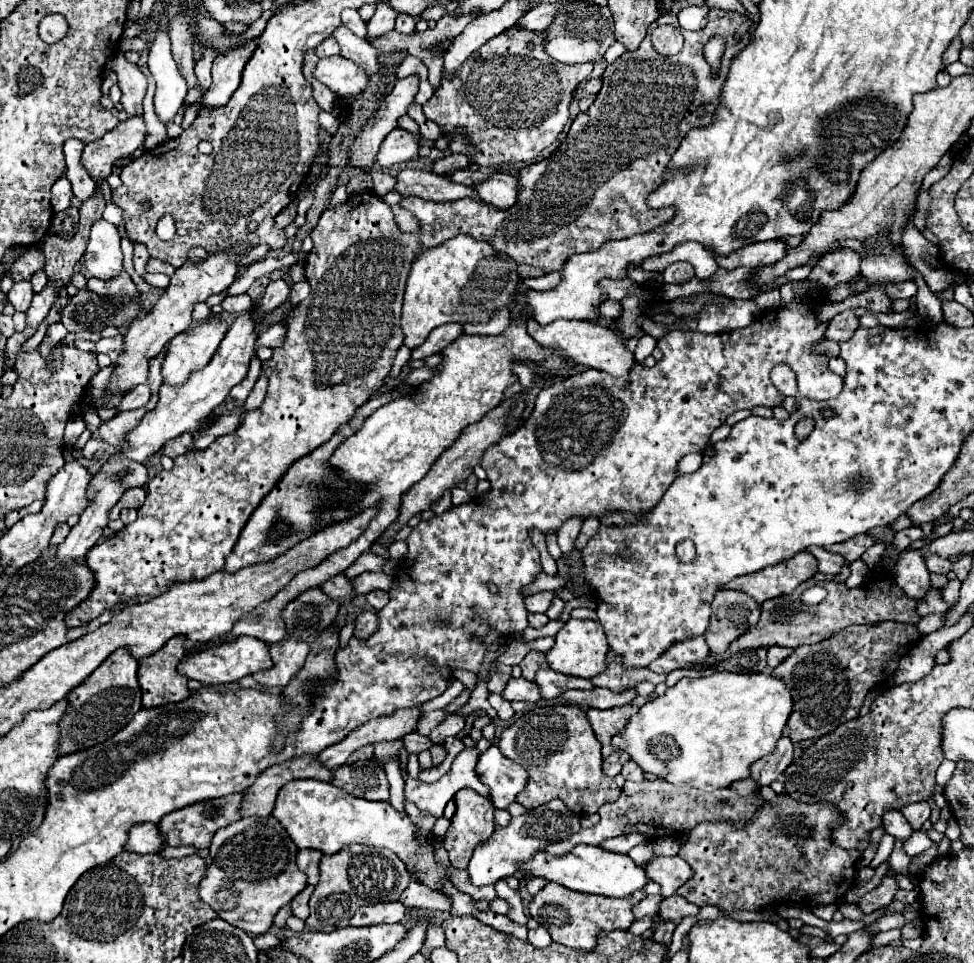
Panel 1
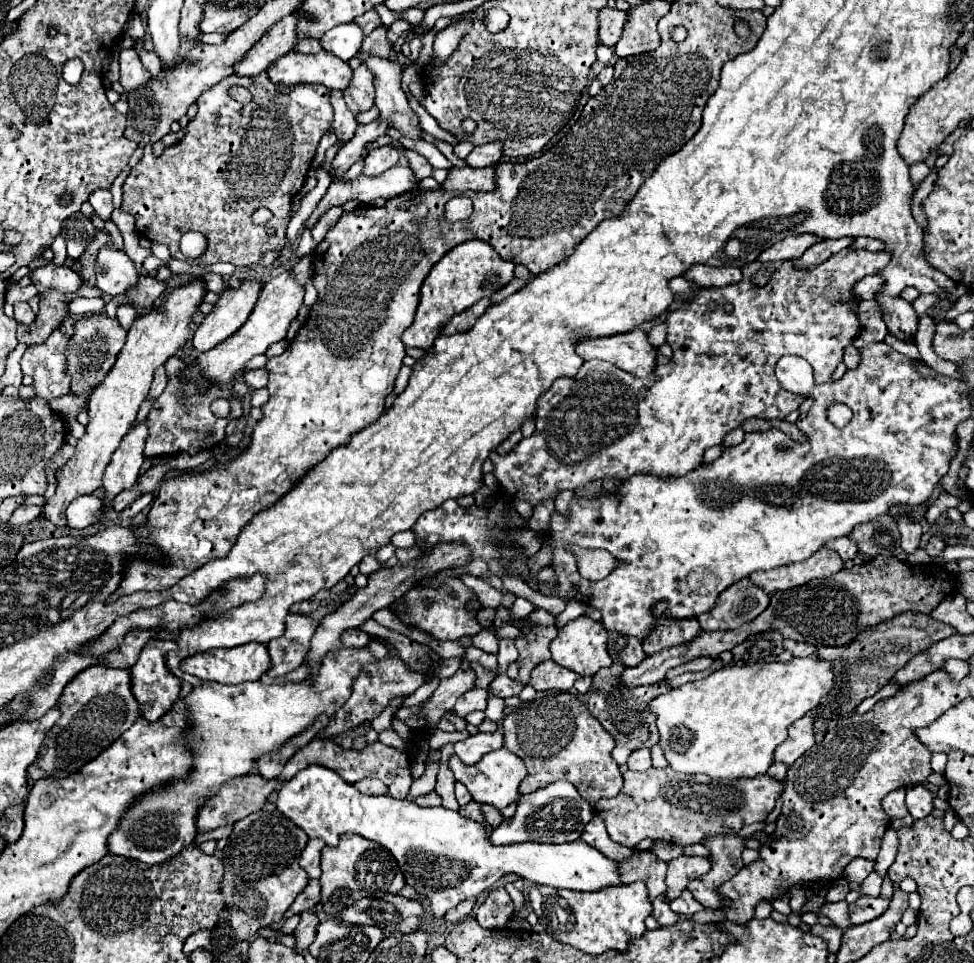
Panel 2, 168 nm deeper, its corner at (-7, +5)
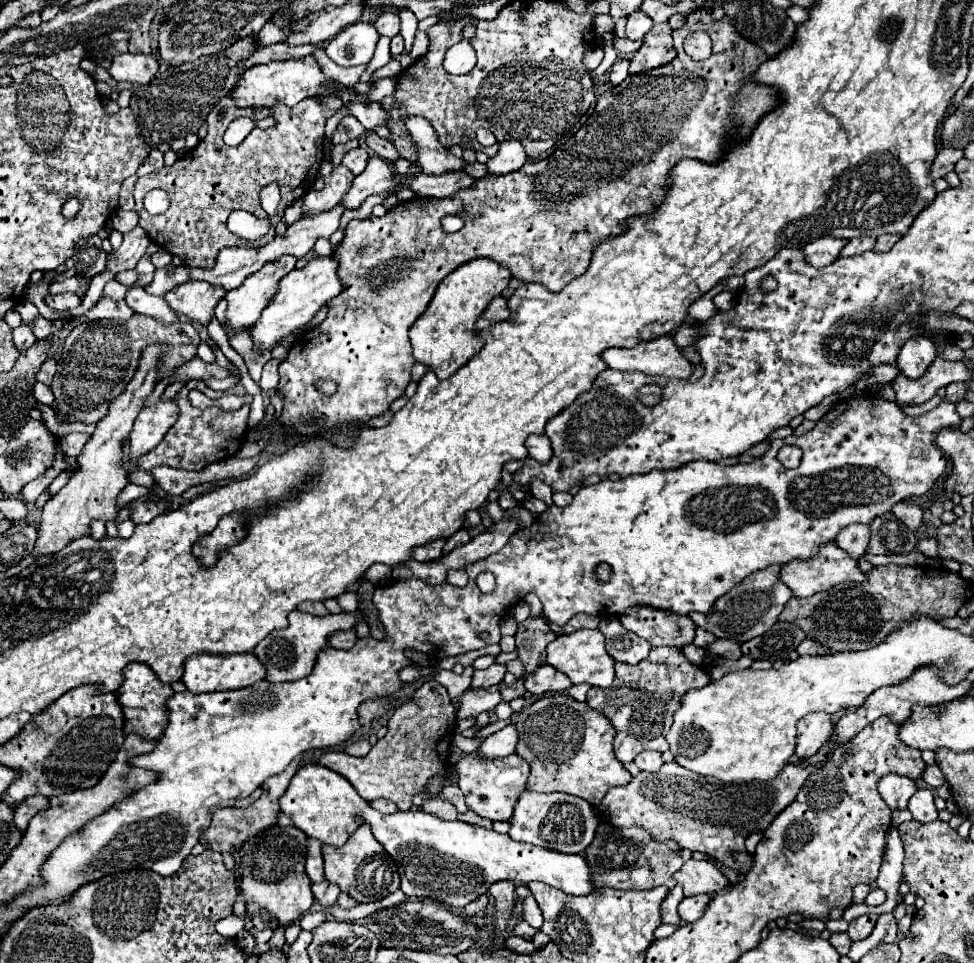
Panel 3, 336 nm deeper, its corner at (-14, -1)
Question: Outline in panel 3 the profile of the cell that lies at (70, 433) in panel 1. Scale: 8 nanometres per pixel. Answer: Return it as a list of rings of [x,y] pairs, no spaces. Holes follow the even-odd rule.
[[[134,315],[128,321],[84,321],[84,323],[78,323],[70,331],[70,335],[66,337],[66,341],[62,345],[62,357],[58,359],[56,377],[52,381],[52,393],[56,397],[58,417],[60,419],[64,417],[64,421],[82,421],[82,423],[96,423],[96,421],[100,421],[100,417],[104,415],[102,411],[108,411],[108,405],[124,391],[124,385],[134,377],[134,371],[138,367],[138,359],[140,359],[142,347],[148,345],[148,343],[156,343],[156,341],[170,345],[170,351],[166,353],[166,359],[162,361],[158,379],[168,375],[176,365],[182,365],[184,361],[192,359],[196,355],[198,345],[200,345],[198,331],[190,323],[186,323],[186,321],[176,321],[176,323],[164,325],[164,323],[156,321],[154,317]]]

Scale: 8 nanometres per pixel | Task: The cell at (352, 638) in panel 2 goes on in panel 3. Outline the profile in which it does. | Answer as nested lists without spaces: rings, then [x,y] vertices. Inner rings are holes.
[[[338,631],[330,635],[330,647],[334,649],[352,649],[356,645],[356,633],[354,631]]]

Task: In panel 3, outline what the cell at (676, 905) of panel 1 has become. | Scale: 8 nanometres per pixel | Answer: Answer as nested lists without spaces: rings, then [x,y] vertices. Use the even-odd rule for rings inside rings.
[[[692,895],[692,897],[684,897],[684,899],[682,899],[682,905],[678,907],[680,919],[682,919],[684,923],[696,921],[696,919],[706,911],[708,901],[710,901],[708,895]]]

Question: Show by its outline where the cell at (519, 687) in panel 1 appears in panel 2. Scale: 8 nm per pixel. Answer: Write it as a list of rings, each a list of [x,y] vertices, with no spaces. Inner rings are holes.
[[[501,673],[501,675],[497,675],[497,677],[491,681],[491,685],[489,685],[487,691],[493,693],[493,695],[497,695],[497,697],[501,697],[501,699],[507,699],[507,697],[519,695],[521,689],[523,689],[521,683],[513,681],[513,679],[509,679],[505,673]]]

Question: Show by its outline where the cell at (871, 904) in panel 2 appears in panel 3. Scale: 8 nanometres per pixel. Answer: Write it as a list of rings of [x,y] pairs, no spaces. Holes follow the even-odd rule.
[[[872,913],[870,915],[862,915],[862,917],[854,919],[854,921],[850,921],[850,927],[848,927],[850,939],[852,941],[860,941],[860,939],[868,937],[872,933],[876,921],[878,921],[878,915],[872,915]]]

